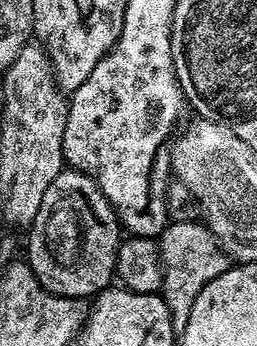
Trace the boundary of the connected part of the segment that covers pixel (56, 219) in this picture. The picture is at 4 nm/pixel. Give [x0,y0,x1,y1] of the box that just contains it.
[27,170,123,298]

